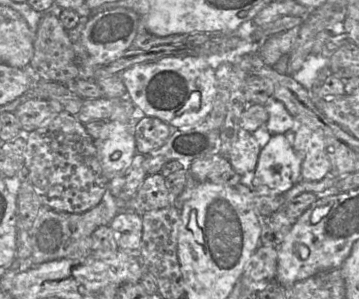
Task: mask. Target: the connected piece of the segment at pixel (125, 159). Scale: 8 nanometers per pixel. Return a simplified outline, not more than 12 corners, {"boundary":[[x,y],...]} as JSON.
{"boundary":[[117,121],[93,140],[108,180],[123,174],[137,153],[134,135]]}

